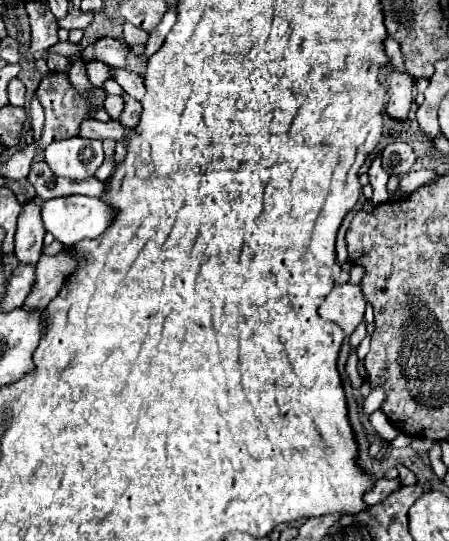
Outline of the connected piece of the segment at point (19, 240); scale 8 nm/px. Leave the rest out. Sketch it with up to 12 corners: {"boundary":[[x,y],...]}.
{"boundary":[[42,201],[22,203],[16,231],[20,263],[38,263],[44,223]]}

